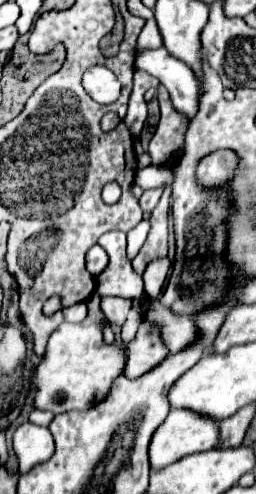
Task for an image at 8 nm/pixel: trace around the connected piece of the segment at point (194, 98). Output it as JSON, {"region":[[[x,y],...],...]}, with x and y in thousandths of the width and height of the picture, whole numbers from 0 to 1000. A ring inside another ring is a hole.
{"region":[[[641,93],[617,101],[570,101],[531,109],[531,138],[617,158],[664,186],[664,202],[711,235],[750,243],[773,231],[773,158],[750,138],[680,117]]]}

